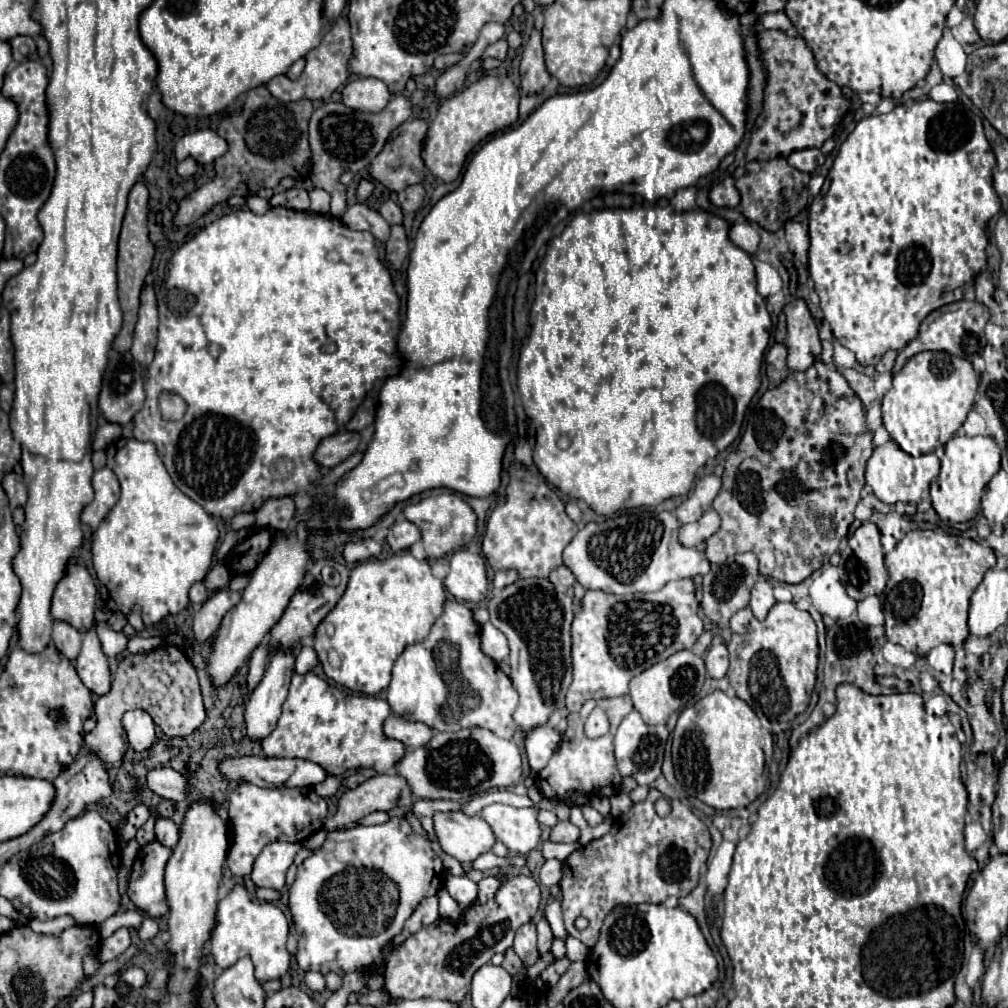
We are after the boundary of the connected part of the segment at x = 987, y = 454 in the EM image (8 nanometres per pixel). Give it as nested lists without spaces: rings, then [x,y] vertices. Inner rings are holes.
[[[954,436],[946,442],[942,470],[938,480],[930,486],[932,506],[942,520],[968,522],[980,510],[980,496],[990,478],[1000,470],[1000,448],[990,436]]]

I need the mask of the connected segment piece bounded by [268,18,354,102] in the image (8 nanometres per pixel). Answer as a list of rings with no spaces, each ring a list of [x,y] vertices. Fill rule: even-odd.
[[[338,18],[336,24],[332,26],[332,30],[324,36],[322,44],[318,48],[314,48],[308,56],[306,56],[306,68],[300,74],[298,80],[290,80],[284,74],[276,76],[268,82],[268,90],[274,98],[282,100],[282,102],[292,102],[292,100],[300,100],[300,98],[308,98],[308,100],[328,100],[330,94],[348,82],[350,72],[348,72],[348,62],[354,56],[354,48],[352,48],[352,40],[350,40],[350,26],[346,18]]]

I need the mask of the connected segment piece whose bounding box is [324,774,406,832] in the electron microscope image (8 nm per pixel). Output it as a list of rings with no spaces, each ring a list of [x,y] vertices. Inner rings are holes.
[[[378,774],[354,790],[346,790],[338,802],[338,812],[326,820],[324,828],[332,830],[346,830],[358,824],[360,818],[372,812],[388,812],[396,808],[400,792],[406,788],[406,780],[398,774]]]

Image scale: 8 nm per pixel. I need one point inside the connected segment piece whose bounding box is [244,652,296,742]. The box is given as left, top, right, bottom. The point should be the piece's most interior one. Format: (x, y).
(263, 710)

